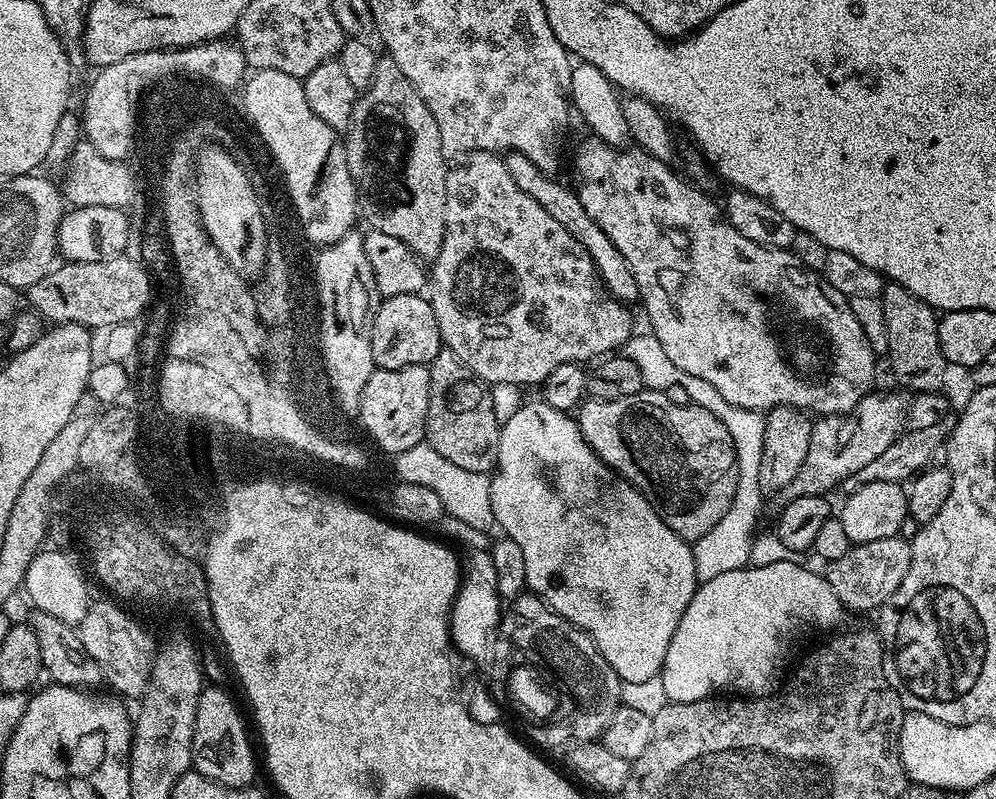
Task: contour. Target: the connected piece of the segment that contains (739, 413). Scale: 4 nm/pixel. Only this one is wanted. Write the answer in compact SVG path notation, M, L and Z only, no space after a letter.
M633 334L622 349L623 355L638 366L642 376L643 387L653 392L662 392L667 387L677 383L689 394L691 403L698 404L710 410L726 426L730 438L734 442L736 451L736 483L735 496L730 504L730 509L718 520L717 525L707 531L702 538L693 543L692 554L697 581L704 583L710 578L716 578L729 570L740 569L749 563L749 552L756 534L754 530L758 514L762 506L764 493L758 483L761 476L762 446L764 445L764 412L755 412L753 408L743 408L731 404L710 384L687 370L678 370L674 362L670 362L666 350L662 350L662 342L651 334Z

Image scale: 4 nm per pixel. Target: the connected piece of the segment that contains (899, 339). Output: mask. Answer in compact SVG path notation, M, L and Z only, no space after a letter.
M885 283L879 297L888 331L886 358L890 362L897 385L901 389L909 388L909 393L912 394L941 391L945 387L943 384L946 361L942 354L942 346L938 346L940 322L937 309L922 302L918 294L910 294L910 290L906 290L906 286L901 284Z

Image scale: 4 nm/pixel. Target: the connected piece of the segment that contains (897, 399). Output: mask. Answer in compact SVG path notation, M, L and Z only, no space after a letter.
M893 390L883 394L863 396L848 412L837 416L821 416L812 425L810 434L810 450L806 450L806 462L798 470L798 474L782 493L785 501L796 496L823 496L831 493L835 484L858 474L862 466L867 466L883 454L885 450L901 435L904 425L905 397Z

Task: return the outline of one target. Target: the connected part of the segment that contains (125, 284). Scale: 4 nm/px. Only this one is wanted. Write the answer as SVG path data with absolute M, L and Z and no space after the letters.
M121 254L98 262L61 263L26 289L26 300L32 303L31 311L45 321L52 320L48 322L53 325L81 324L89 330L107 330L145 315L144 307L152 300L152 283L153 277L139 259Z

